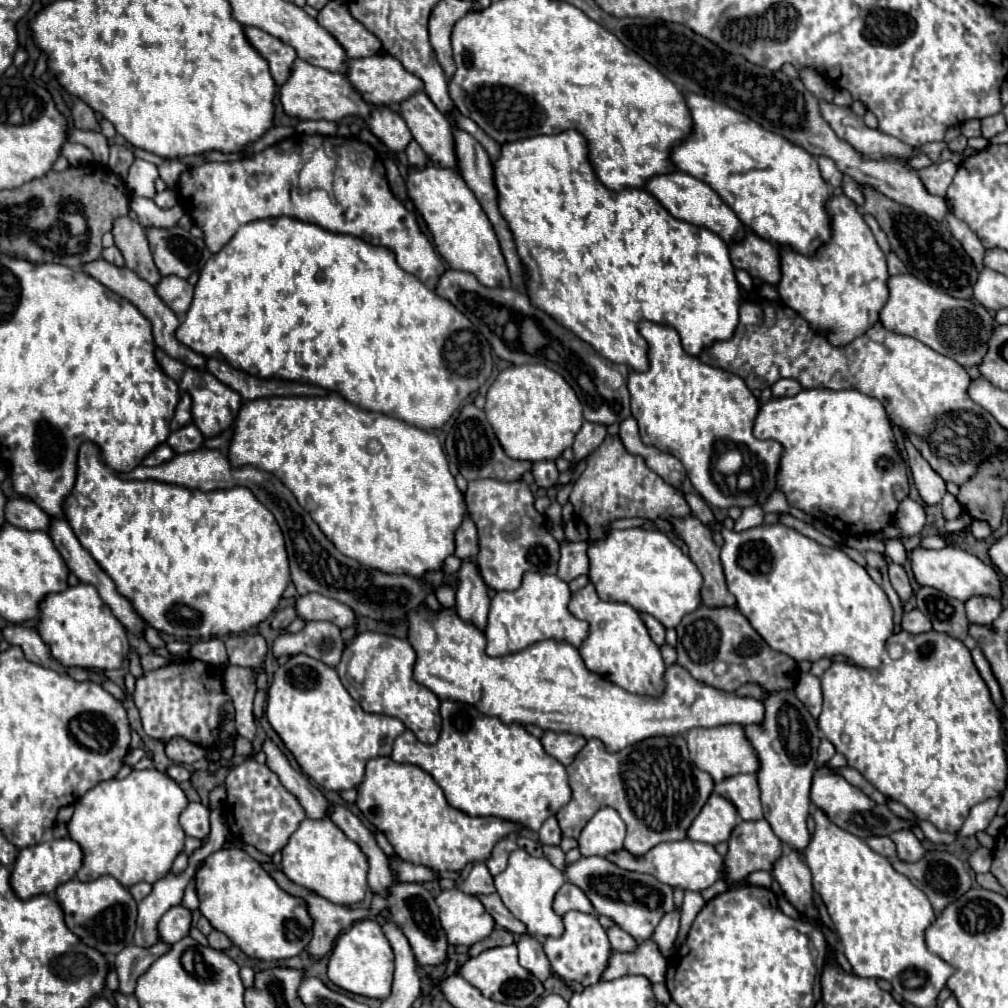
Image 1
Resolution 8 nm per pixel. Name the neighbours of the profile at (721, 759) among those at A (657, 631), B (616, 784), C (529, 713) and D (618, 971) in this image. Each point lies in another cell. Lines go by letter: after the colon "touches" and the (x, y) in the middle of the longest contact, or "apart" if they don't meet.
A: apart
B: touches (693, 760)
C: touches (713, 726)
D: apart

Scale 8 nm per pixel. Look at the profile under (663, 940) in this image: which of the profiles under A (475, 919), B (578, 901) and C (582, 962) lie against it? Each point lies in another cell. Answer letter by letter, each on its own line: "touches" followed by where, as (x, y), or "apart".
A: apart
B: apart
C: apart

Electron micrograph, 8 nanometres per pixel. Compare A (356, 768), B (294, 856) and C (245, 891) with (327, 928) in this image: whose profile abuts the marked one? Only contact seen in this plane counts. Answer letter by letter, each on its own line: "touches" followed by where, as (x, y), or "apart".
A: apart
B: touches (311, 889)
C: touches (295, 897)

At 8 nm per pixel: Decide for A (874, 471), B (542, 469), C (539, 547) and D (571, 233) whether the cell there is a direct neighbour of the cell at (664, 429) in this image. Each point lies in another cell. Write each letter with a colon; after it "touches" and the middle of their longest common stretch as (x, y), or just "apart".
A: touches (768, 440)
B: apart
C: apart
D: touches (646, 342)

